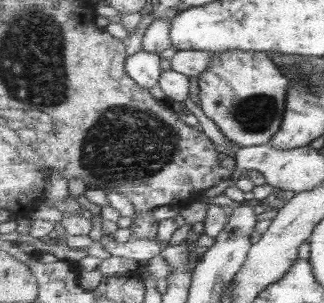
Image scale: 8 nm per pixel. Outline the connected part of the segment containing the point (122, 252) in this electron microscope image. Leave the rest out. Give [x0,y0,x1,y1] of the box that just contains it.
[101,235,163,264]

